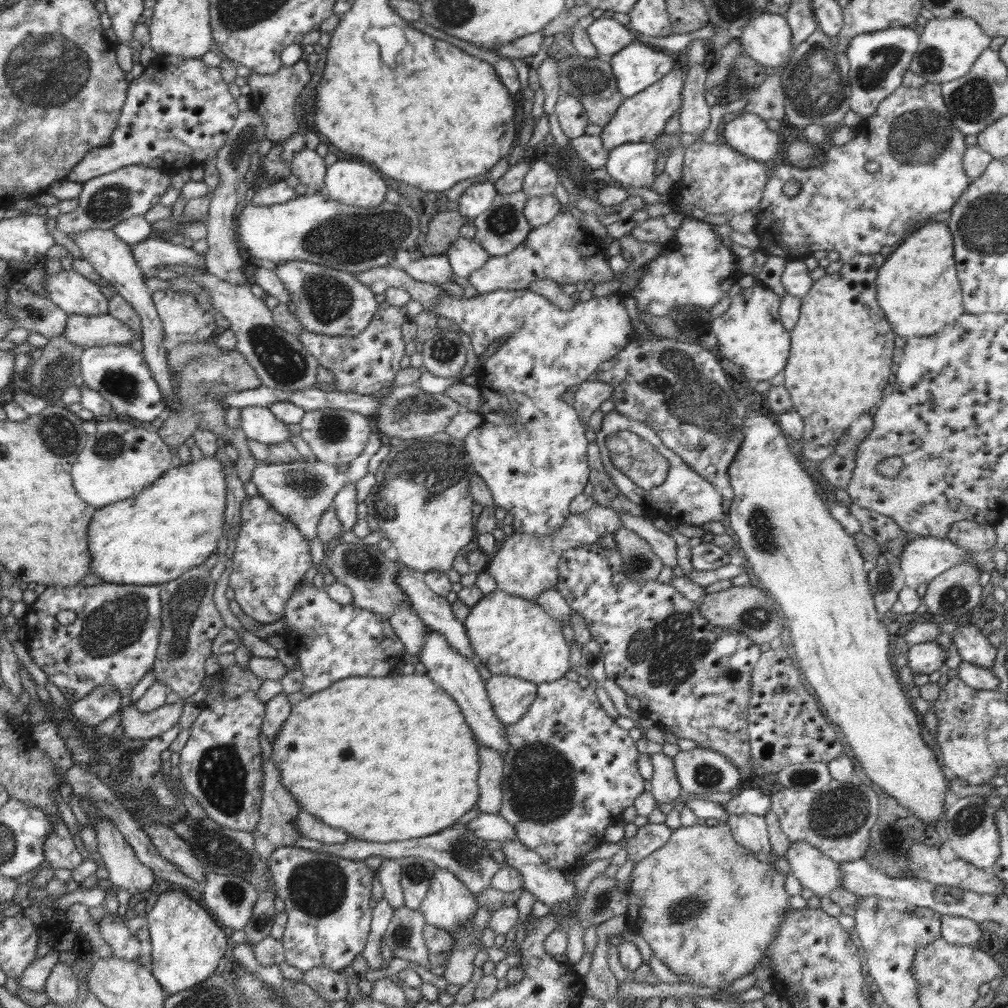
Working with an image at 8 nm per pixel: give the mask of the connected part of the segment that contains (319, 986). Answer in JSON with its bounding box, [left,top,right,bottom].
[302,966,349,1002]

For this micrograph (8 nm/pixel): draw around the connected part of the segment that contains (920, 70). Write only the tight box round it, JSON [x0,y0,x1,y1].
[909,17,992,85]

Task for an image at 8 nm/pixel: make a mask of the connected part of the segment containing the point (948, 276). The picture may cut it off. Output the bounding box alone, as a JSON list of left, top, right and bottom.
[876,220,966,337]

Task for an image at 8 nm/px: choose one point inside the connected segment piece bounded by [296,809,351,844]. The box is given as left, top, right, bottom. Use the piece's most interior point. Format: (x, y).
(310, 826)

